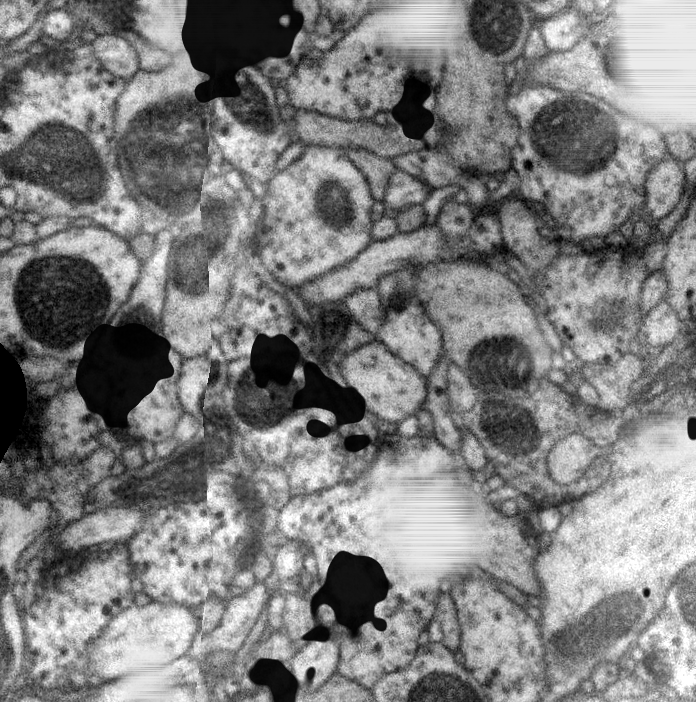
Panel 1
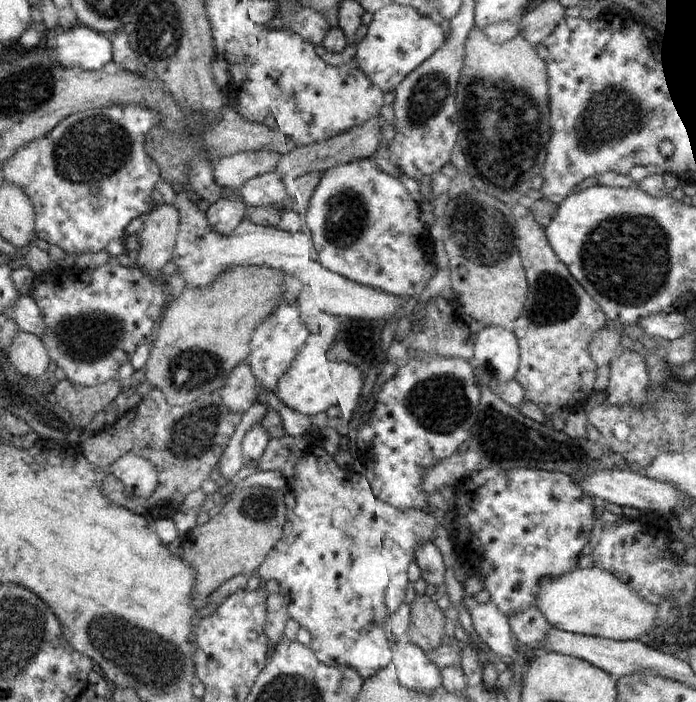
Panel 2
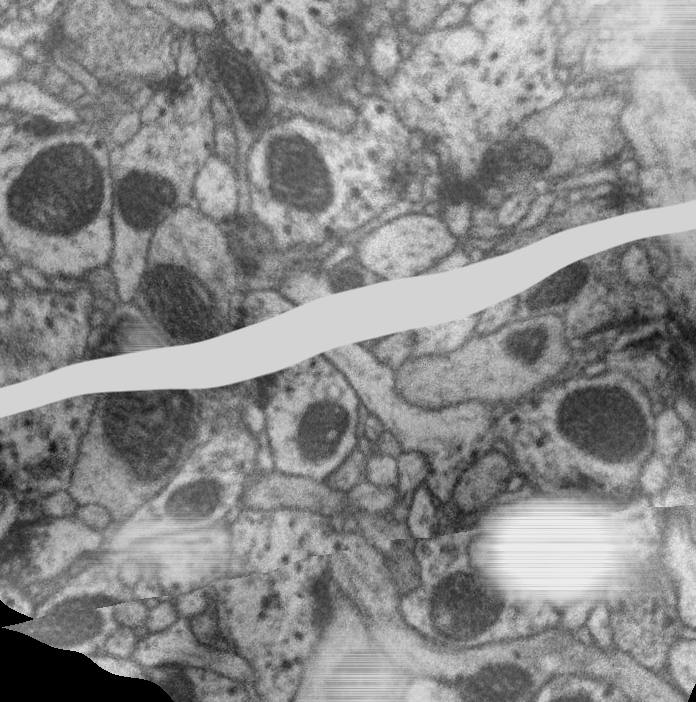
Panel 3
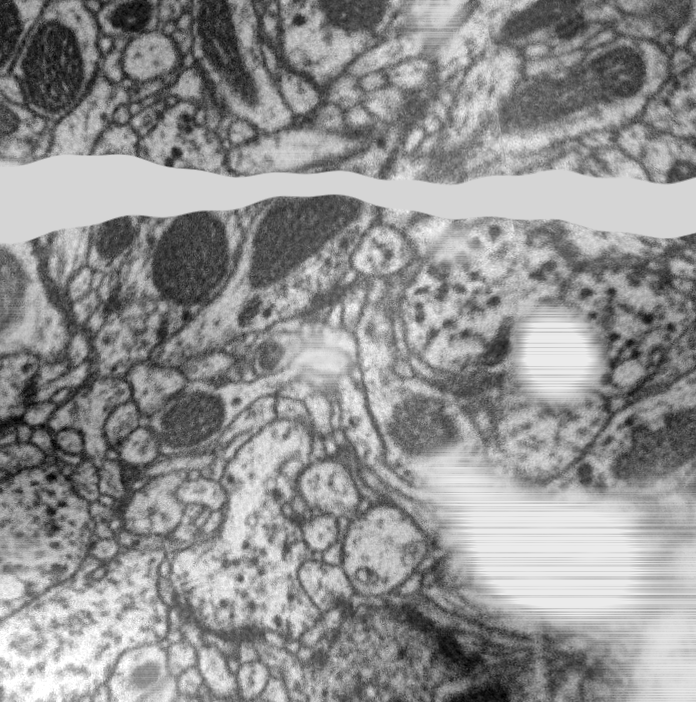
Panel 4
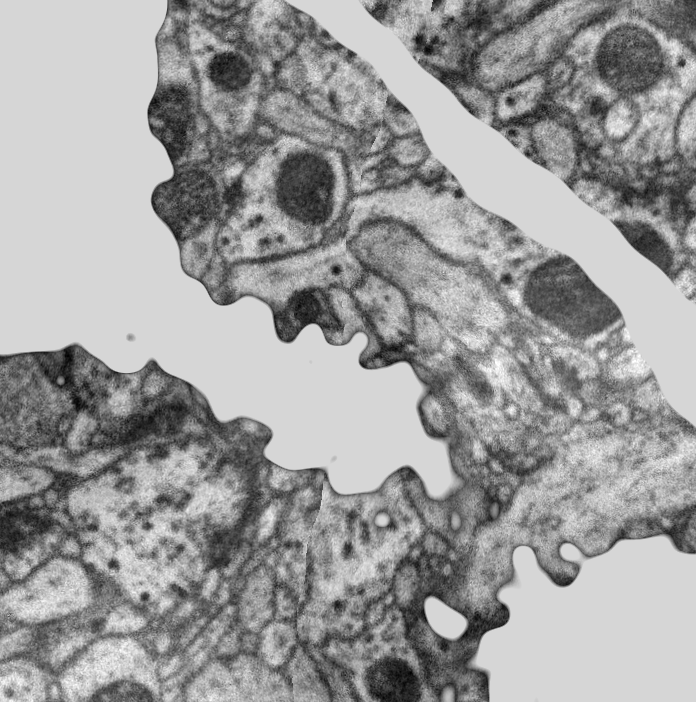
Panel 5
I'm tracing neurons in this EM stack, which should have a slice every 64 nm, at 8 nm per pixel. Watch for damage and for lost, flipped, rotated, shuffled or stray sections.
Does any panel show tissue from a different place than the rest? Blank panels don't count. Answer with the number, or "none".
4

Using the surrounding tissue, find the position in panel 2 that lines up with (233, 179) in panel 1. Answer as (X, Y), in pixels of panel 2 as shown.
(445, 183)

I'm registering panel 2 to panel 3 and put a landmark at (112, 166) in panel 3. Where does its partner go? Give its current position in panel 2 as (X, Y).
(594, 309)

